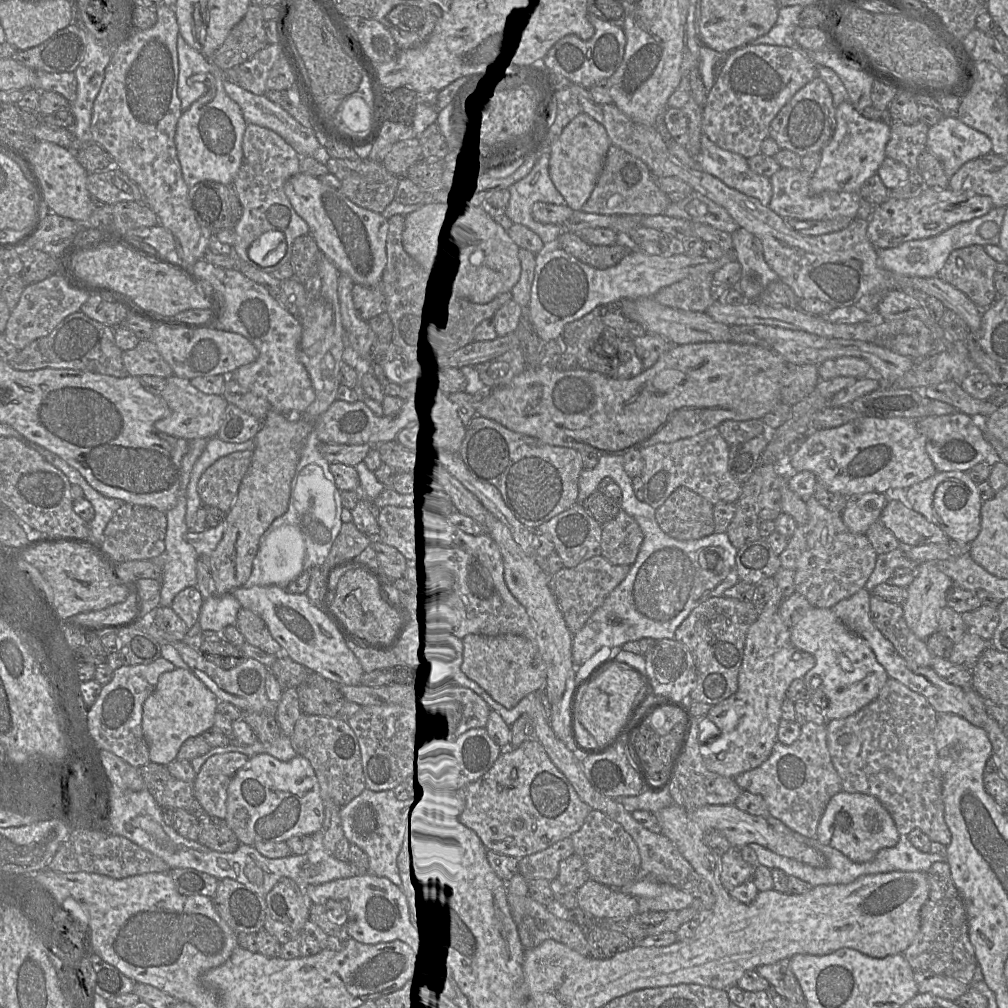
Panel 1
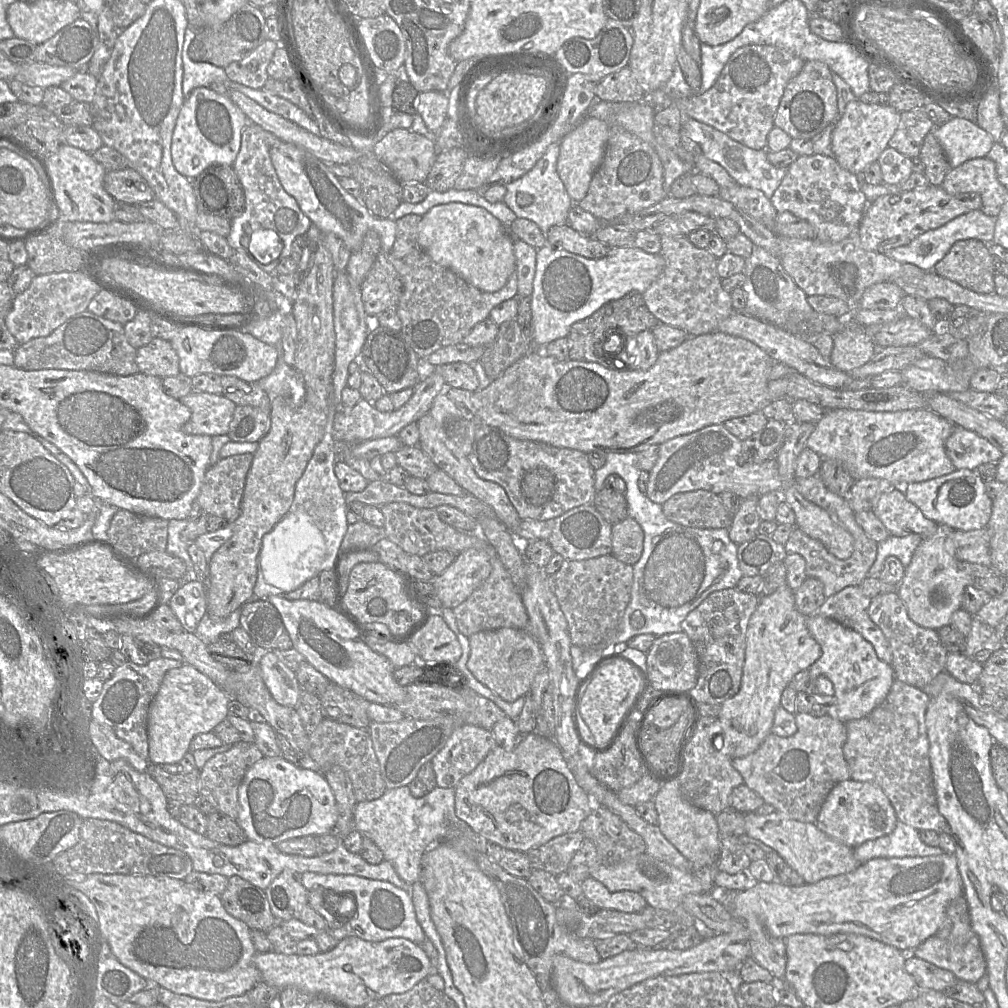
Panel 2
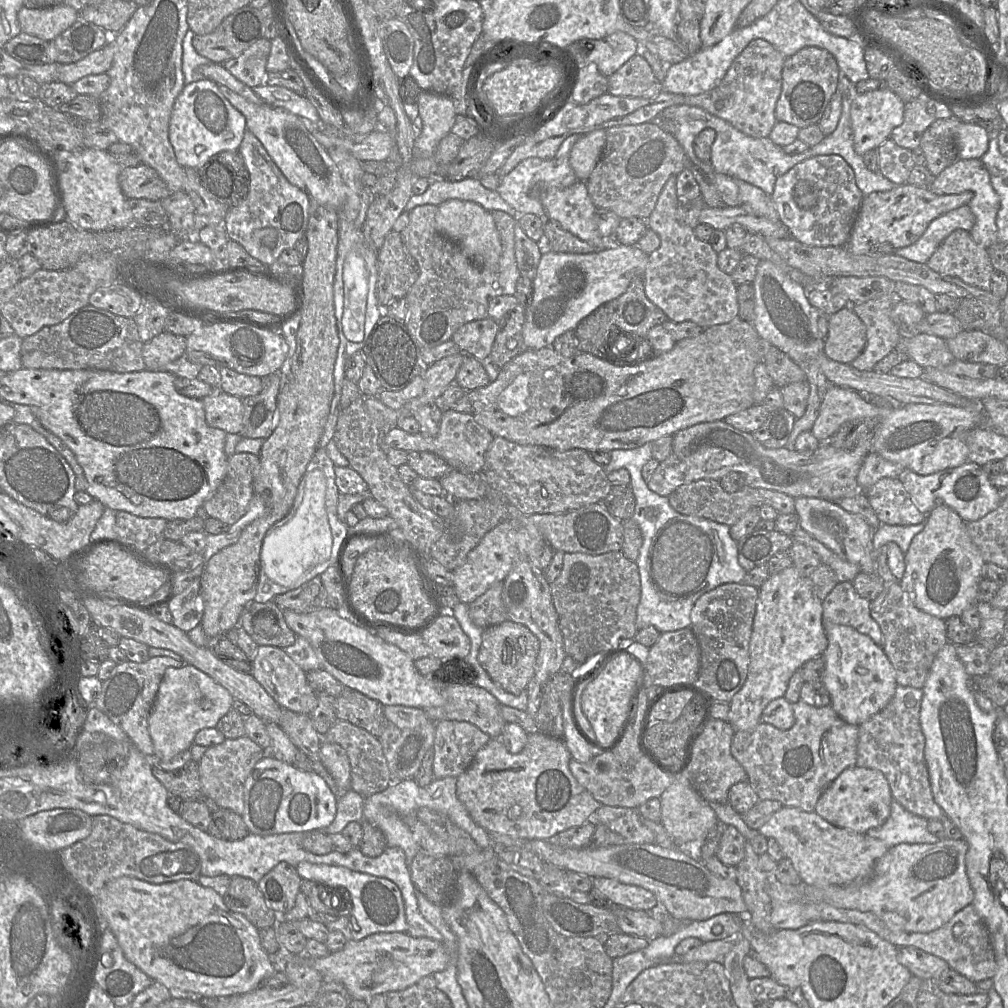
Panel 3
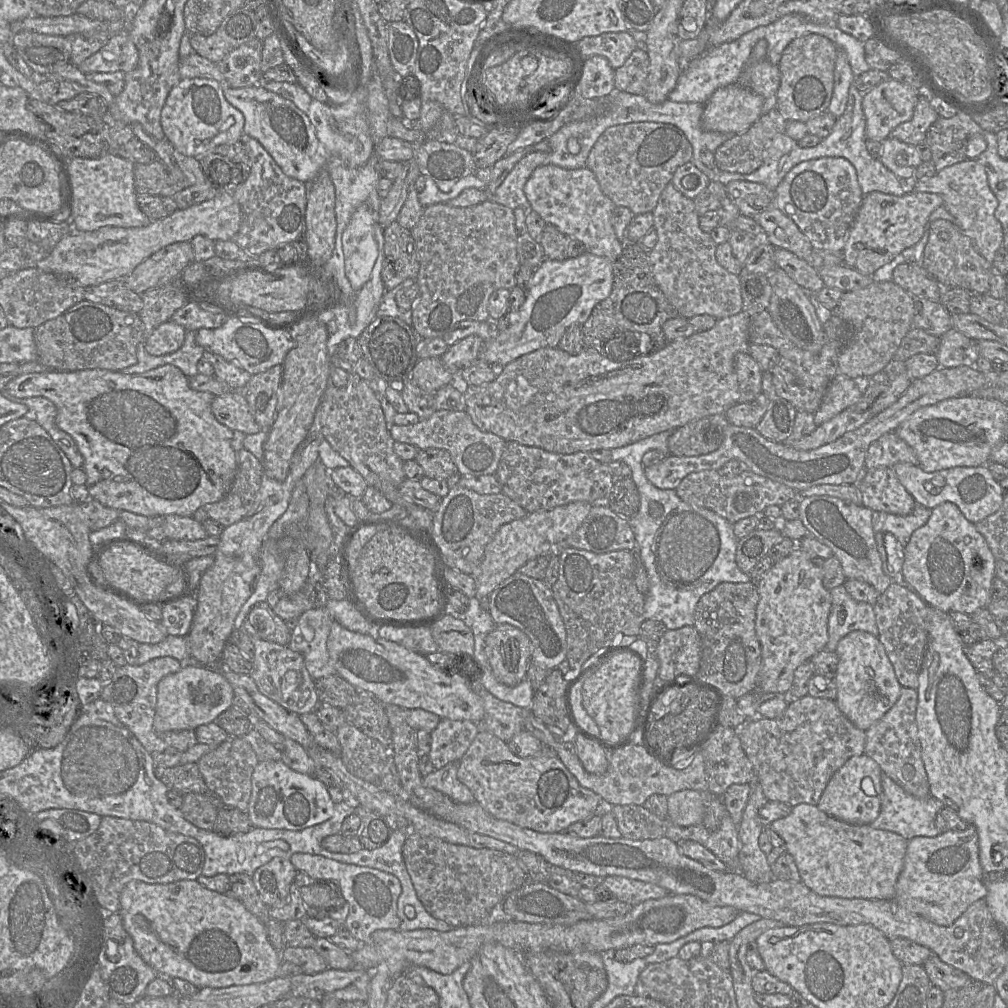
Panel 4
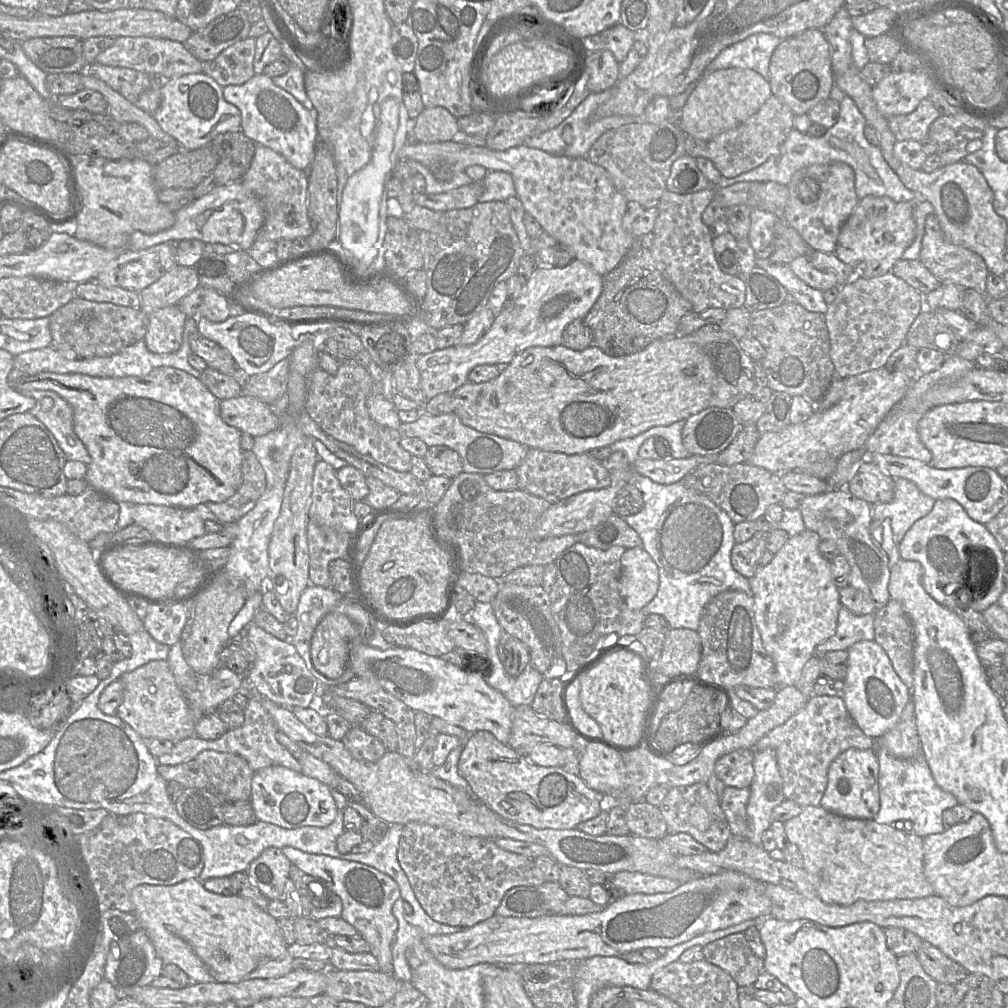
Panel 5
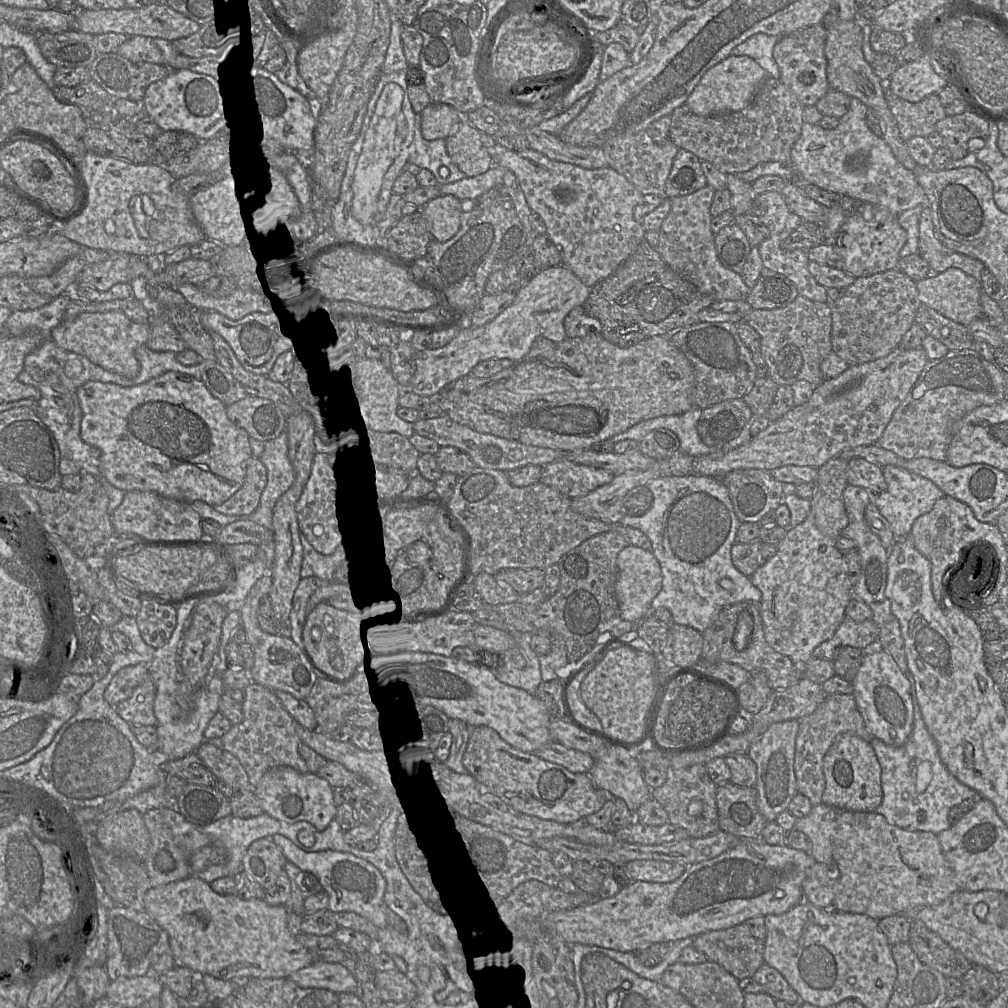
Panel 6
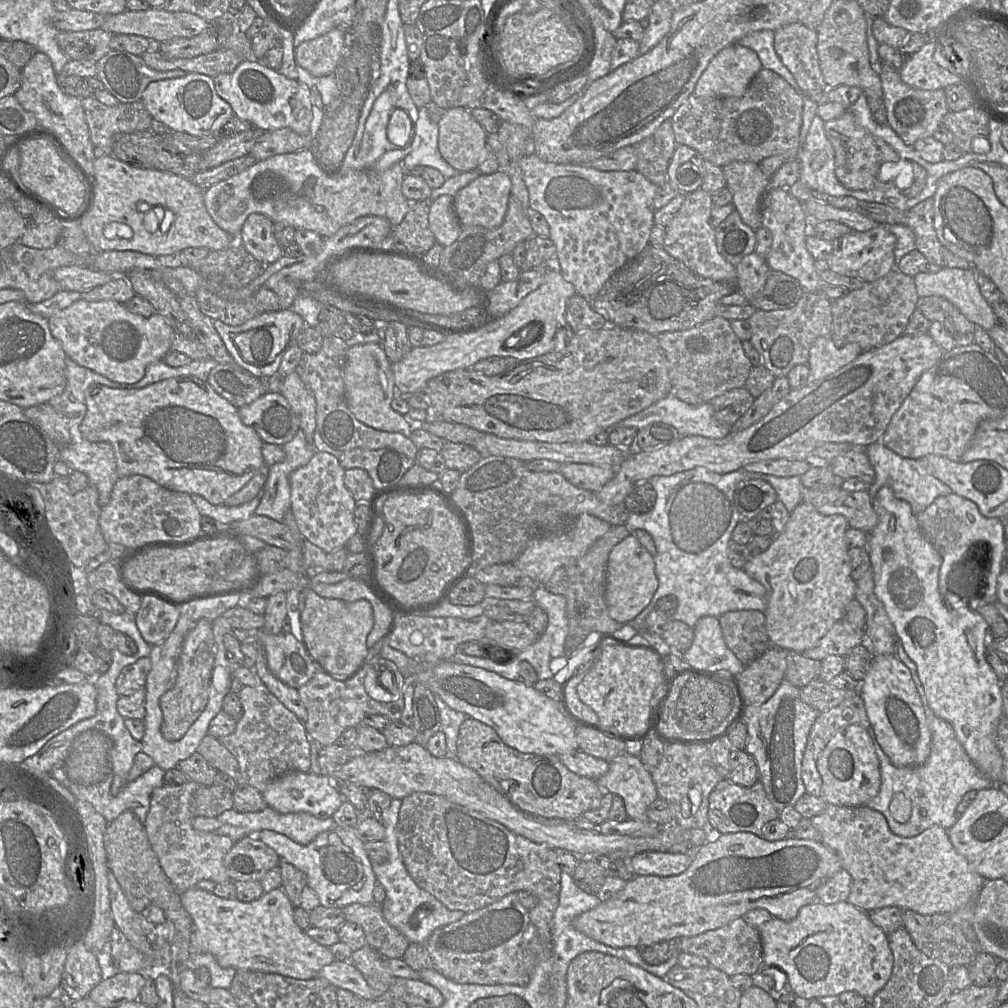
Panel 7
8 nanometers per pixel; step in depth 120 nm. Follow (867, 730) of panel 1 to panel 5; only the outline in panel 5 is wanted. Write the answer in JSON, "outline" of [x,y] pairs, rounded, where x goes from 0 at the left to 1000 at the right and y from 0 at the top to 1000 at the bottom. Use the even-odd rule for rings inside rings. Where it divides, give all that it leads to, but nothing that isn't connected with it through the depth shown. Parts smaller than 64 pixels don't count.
{"outline":[[[906,693],[900,696],[891,717],[869,733],[868,738],[884,749],[896,753],[904,753],[914,747]]]}

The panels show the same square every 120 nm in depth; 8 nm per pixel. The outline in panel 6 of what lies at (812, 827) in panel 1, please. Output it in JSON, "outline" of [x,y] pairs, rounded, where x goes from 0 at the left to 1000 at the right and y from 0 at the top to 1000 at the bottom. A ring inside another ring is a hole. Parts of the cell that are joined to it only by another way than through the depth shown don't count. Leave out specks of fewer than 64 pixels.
{"outline":[[[846,688],[821,689],[807,707],[793,712],[792,716],[788,752],[791,784],[792,787],[799,789],[807,800],[810,800],[815,797],[818,784],[817,750],[829,731],[836,727],[846,727],[863,737],[867,730],[860,724]]]}

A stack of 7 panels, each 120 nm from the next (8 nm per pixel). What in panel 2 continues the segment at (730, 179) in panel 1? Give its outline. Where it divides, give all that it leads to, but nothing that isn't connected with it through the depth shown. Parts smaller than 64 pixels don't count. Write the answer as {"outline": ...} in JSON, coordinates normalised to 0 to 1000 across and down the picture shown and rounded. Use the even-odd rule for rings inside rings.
{"outline":[[[678,115],[678,127],[694,144],[696,153],[716,165],[732,184],[754,188],[763,198],[782,171],[782,166],[771,167],[762,160],[761,148],[745,148],[699,122]]]}

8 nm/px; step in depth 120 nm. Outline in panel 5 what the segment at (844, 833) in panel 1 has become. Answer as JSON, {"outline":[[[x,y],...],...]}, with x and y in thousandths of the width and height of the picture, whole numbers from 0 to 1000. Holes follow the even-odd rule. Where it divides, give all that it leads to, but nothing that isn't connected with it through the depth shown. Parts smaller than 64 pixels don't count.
{"outline":[[[842,742],[831,749],[821,762],[821,778],[813,800],[831,809],[867,813],[873,802],[872,757],[867,743]]]}

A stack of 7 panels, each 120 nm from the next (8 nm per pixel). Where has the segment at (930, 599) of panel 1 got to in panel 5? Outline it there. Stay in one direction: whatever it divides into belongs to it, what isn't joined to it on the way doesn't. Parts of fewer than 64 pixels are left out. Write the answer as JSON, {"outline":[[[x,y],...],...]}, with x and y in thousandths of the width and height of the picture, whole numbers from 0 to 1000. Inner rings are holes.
{"outline":[[[945,495],[929,496],[925,507],[910,516],[900,527],[892,540],[893,552],[897,556],[910,557],[916,563],[915,580],[918,586],[933,600],[944,605],[949,610],[961,604],[954,604],[948,593],[949,587],[958,573],[960,566],[960,548],[968,546],[980,551],[982,546],[988,553],[989,572],[982,588],[974,595],[964,598],[961,604],[975,607],[989,598],[996,585],[996,568],[999,563],[996,550],[987,533],[977,521],[964,516],[956,504]]]}

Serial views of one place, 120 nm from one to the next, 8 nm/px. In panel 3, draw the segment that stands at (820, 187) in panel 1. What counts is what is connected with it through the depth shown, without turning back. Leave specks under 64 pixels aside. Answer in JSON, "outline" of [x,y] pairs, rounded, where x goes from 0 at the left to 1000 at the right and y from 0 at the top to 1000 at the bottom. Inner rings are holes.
{"outline":[[[878,84],[870,89],[851,93],[843,107],[844,125],[846,130],[847,149],[856,155],[865,148],[870,148],[883,137],[887,127],[897,119],[898,102]]]}

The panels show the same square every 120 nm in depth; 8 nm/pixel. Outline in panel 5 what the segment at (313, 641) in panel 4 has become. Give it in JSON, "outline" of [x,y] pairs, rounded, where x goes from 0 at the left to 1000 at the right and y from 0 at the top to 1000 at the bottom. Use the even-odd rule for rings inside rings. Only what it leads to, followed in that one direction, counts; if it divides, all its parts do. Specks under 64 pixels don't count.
{"outline":[[[308,578],[300,587],[294,608],[292,610],[296,617],[295,628],[291,633],[286,633],[288,637],[293,641],[297,650],[301,653],[307,666],[315,674],[320,682],[329,682],[332,680],[332,677],[331,674],[324,673],[312,662],[309,654],[308,637],[316,617],[322,610],[332,606],[332,602],[339,594],[339,592],[340,590],[331,585],[331,583],[323,583]]]}

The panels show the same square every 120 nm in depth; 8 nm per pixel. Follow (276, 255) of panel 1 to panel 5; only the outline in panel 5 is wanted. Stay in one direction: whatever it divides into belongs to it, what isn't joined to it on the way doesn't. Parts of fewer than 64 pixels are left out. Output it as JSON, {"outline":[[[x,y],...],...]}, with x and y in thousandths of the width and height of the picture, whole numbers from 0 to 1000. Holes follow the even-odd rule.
{"outline":[[[255,143],[248,166],[239,178],[260,200],[263,218],[255,232],[255,238],[275,239],[279,236],[293,238],[306,236],[311,231],[305,205],[305,171],[290,165],[279,153]]]}

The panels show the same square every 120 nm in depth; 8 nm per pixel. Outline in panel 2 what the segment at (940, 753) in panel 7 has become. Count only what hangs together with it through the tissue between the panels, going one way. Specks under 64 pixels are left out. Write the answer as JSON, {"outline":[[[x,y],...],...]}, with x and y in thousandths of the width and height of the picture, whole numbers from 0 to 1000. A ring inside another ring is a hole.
{"outline":[[[893,814],[885,826],[861,833],[847,841],[847,850],[854,857],[866,851],[925,849],[935,846],[933,840],[916,836],[912,823]]]}

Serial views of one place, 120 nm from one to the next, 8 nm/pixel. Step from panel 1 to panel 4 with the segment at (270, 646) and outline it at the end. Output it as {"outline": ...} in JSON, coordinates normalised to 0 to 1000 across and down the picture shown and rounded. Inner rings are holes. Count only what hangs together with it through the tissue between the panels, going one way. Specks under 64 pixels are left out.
{"outline":[[[263,597],[255,598],[241,618],[241,625],[250,633],[256,633],[285,641],[289,635],[289,626],[283,616]]]}

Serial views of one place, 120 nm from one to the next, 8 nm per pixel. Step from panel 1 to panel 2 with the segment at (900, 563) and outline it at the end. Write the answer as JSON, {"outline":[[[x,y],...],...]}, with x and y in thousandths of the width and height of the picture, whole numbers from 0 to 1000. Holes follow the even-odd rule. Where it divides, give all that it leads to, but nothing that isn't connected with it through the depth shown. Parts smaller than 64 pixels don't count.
{"outline":[[[906,529],[896,533],[883,531],[880,535],[871,538],[869,555],[860,572],[872,573],[877,557],[882,552],[890,553],[899,564],[915,536],[913,530]]]}

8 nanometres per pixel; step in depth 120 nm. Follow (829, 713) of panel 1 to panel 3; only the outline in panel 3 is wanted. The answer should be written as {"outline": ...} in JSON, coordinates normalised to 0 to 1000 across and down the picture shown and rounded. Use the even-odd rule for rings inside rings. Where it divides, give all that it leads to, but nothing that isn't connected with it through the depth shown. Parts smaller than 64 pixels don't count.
{"outline":[[[819,619],[818,628],[821,642],[815,650],[818,655],[818,666],[814,677],[823,688],[827,705],[841,718],[852,720],[877,703],[886,692],[890,682],[888,664],[876,643],[846,622]]]}

